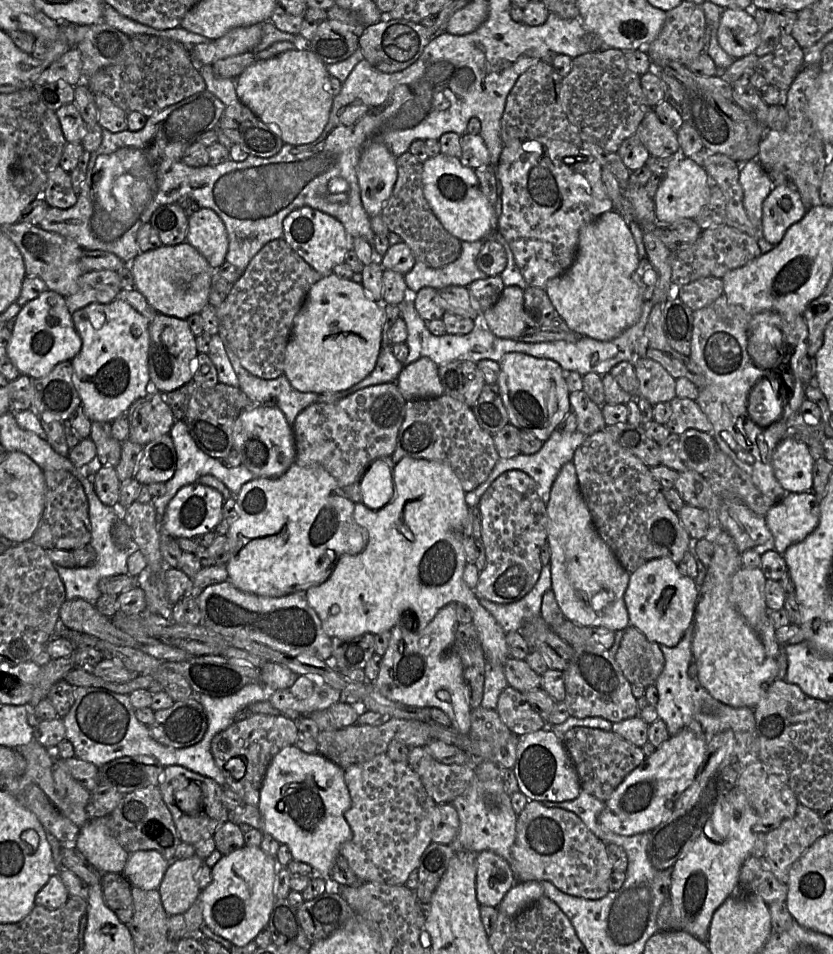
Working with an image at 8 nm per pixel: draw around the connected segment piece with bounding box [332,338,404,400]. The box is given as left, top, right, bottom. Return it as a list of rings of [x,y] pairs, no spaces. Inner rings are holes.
[[[388,338],[387,347],[381,347],[381,351],[374,370],[363,380],[347,390],[333,392],[332,396],[338,396],[343,399],[348,395],[368,386],[392,382],[394,383],[404,367],[404,364],[398,361],[392,352],[393,343]]]

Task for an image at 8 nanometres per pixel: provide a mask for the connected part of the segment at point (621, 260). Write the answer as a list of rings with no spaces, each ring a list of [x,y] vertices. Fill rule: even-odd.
[[[608,211],[581,228],[575,260],[563,274],[549,280],[545,291],[558,315],[568,327],[599,341],[610,341],[634,325],[641,316],[644,299],[638,279],[640,257],[629,225],[615,211]]]

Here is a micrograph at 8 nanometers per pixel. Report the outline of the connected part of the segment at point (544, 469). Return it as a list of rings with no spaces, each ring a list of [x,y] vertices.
[[[559,428],[554,430],[551,436],[544,442],[541,449],[535,454],[519,454],[512,458],[500,458],[492,469],[487,479],[476,489],[466,492],[465,501],[469,507],[477,506],[484,492],[502,473],[509,470],[521,470],[532,477],[538,484],[538,494],[546,504],[550,499],[551,488],[561,468],[569,461],[572,461],[576,449],[587,439],[587,435],[579,430],[573,433],[561,431]]]

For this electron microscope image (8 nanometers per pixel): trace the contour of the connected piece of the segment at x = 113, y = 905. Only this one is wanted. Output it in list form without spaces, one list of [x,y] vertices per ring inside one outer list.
[[[108,872],[101,880],[107,906],[118,919],[127,924],[133,916],[132,884],[121,874]]]

